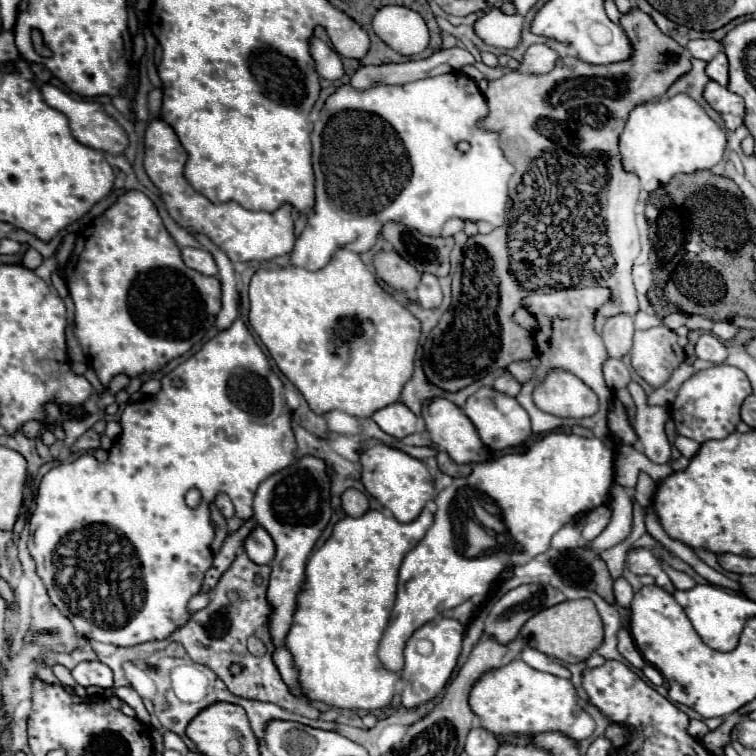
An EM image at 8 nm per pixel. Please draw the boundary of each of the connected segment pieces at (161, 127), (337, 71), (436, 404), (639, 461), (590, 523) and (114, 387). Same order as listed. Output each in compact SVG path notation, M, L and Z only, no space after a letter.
M153 118L145 130L143 164L147 176L159 188L169 216L187 232L207 236L231 258L231 262L263 262L285 256L293 250L295 224L291 204L285 202L275 212L245 212L245 208L241 208L237 202L213 204L207 200L185 180L183 170L187 164L187 152L181 146L175 130L163 118Z
M319 38L311 40L311 56L315 60L315 70L321 78L329 81L343 78L345 72L343 72L343 64L341 64L339 54L331 46L327 46L323 40L319 40Z
M429 398L423 402L423 410L421 416L425 420L425 428L433 440L435 446L439 446L441 450L445 450L457 464L475 464L475 462L483 462L489 458L487 448L483 446L483 442L477 436L475 426L471 424L471 420L447 398Z
M619 444L615 454L615 482L623 484L625 488L633 490L637 484L639 472L649 474L653 480L665 478L665 466L653 464L643 452L639 452L635 446Z
M601 504L599 508L593 508L587 514L587 522L585 522L585 528L583 528L583 538L587 542L597 538L607 528L609 520L611 520L611 508L607 504Z
M119 374L119 376L115 376L115 378L109 382L107 392L115 396L119 390L125 390L127 386L129 386L129 378L127 378L127 376L123 376L123 374Z

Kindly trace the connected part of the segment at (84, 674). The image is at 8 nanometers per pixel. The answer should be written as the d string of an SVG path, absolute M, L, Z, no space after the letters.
M81 662L73 668L73 678L81 686L99 686L99 688L113 688L113 672L103 662Z

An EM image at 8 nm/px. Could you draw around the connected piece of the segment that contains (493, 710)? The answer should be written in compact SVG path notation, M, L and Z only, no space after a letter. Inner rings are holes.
M513 660L507 666L487 672L479 678L469 694L469 706L479 716L481 726L495 734L535 734L547 730L559 730L575 740L591 736L595 730L593 718L579 708L577 692L573 684L565 678L539 672L527 666L523 660ZM575 708L575 710L573 710Z

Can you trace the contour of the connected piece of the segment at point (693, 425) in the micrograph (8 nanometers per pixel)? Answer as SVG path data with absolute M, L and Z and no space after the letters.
M719 364L711 366L707 370L695 372L689 380L685 380L677 392L675 402L671 404L671 418L675 420L675 430L681 436L687 436L699 444L707 440L719 440L727 438L737 430L737 424L741 422L741 404L747 396L753 394L751 382L735 366Z

